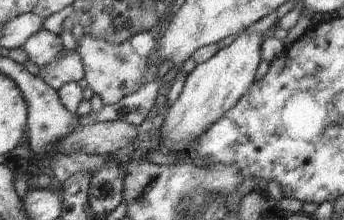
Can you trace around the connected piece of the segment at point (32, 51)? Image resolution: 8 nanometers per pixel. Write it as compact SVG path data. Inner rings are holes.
M44 29L36 31L29 41L22 45L28 59L39 67L46 67L54 63L63 49L61 39Z

